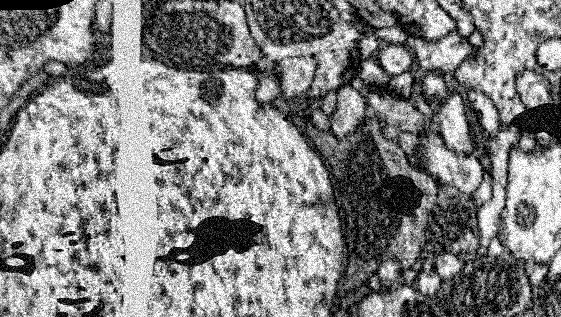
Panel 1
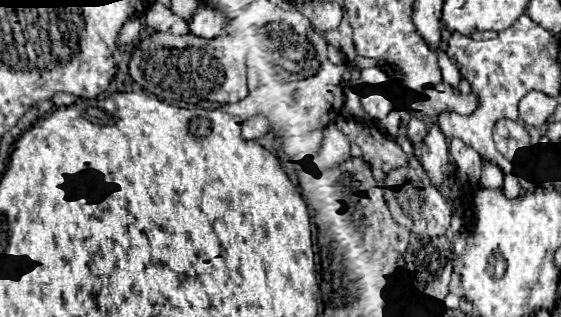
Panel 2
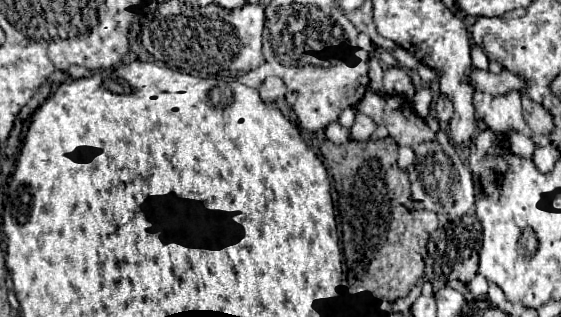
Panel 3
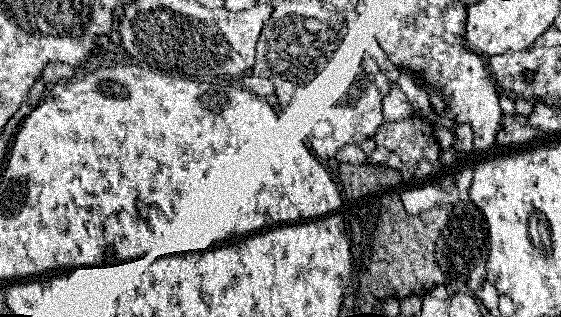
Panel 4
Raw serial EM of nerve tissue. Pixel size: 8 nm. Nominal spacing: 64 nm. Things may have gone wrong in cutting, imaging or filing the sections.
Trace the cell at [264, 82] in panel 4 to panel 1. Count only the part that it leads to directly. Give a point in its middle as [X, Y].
[266, 90]

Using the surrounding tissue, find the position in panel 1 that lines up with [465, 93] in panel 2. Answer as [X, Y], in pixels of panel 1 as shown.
[483, 46]

